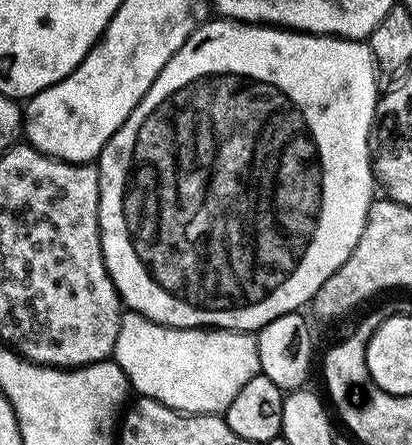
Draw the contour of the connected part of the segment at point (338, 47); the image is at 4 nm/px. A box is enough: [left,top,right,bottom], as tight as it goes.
[98,18,378,334]

